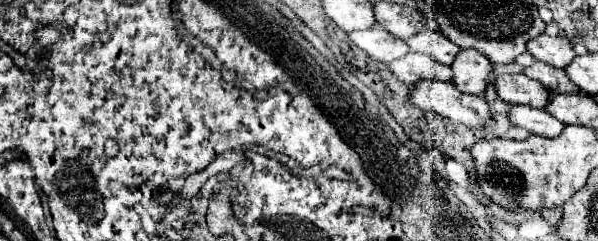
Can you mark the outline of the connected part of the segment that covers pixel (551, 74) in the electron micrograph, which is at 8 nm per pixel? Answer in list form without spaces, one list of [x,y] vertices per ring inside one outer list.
[[[535,61],[533,65],[529,65],[523,71],[523,75],[527,75],[529,79],[535,79],[535,81],[541,81],[547,89],[551,89],[551,95],[579,93],[579,87],[571,85],[571,81],[567,79],[563,69],[555,69],[551,65],[547,65],[547,63],[541,63],[541,61]]]

